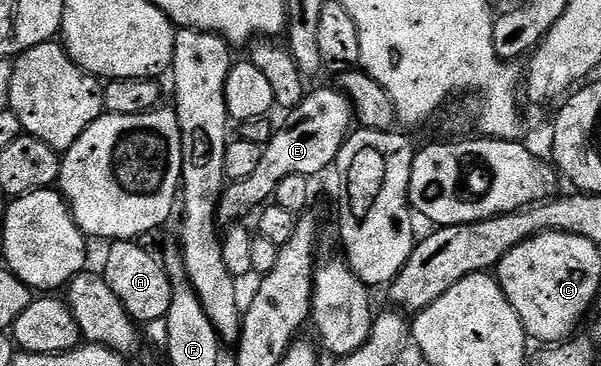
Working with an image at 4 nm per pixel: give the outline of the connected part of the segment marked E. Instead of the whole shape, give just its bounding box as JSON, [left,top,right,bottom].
[217,87,354,226]

